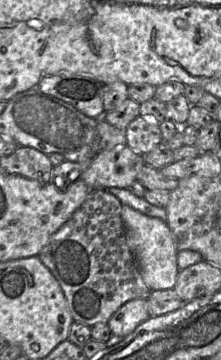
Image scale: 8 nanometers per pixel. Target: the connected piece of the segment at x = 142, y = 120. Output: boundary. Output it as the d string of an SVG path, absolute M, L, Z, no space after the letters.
M142 115L129 123L125 133L126 144L138 154L148 153L162 142L159 123Z

